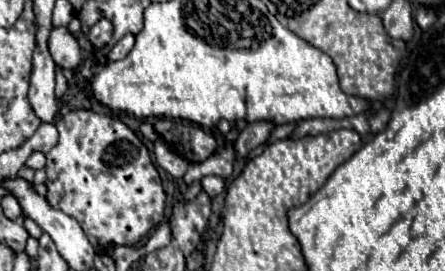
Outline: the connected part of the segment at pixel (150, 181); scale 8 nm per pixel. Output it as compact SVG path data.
M71 111L65 115L65 123L57 123L59 143L47 153L47 201L51 207L61 209L69 217L77 219L91 245L105 247L107 243L133 245L147 237L149 229L159 225L165 211L165 191L161 177L151 163L147 147L139 137L119 119L95 111Z

